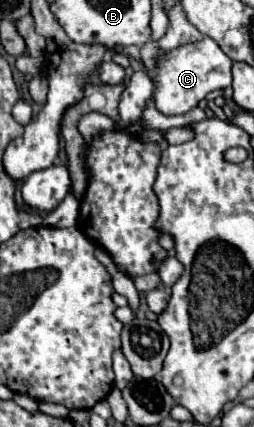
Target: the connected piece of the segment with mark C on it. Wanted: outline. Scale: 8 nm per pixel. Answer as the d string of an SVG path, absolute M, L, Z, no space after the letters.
M203 38L193 44L185 44L177 50L171 50L161 56L159 66L155 68L155 104L163 114L185 114L199 104L209 92L223 90L231 86L231 60L217 46L215 40Z

